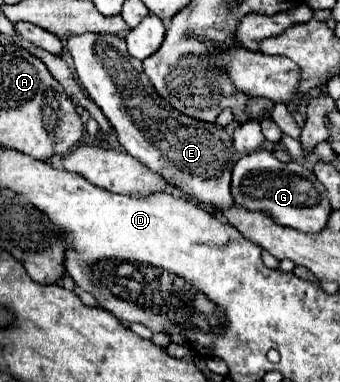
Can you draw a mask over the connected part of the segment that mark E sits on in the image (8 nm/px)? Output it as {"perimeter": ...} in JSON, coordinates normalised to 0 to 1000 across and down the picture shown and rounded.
{"perimeter":[[[241,89],[241,94],[206,94],[194,105],[194,126],[212,141],[229,204],[241,225],[259,236],[259,251],[276,262],[276,272],[306,293],[318,309],[324,330],[347,351],[353,382],[394,414],[406,414],[418,429],[429,429],[441,445],[488,466],[529,513],[559,513],[606,539],[612,550],[629,545],[671,545],[682,539],[682,508],[676,508],[676,461],[682,461],[682,435],[694,424],[694,393],[682,382],[682,361],[671,356],[665,335],[594,319],[576,309],[559,309],[547,298],[529,298],[512,288],[482,257],[471,257],[441,215],[435,225],[435,199],[424,194],[418,162],[394,157],[376,131],[371,110],[353,94],[318,94],[318,89]]]}

